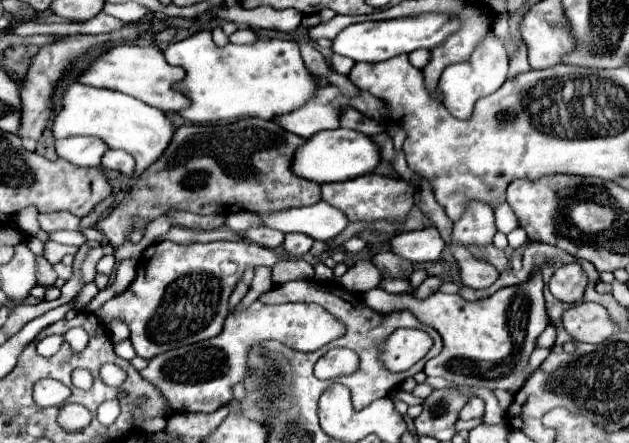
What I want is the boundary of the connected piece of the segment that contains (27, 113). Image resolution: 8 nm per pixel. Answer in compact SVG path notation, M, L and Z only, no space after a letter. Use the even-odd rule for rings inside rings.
M142 20L138 24L126 24L120 30L108 32L108 34L74 34L74 36L56 36L56 42L46 44L38 50L38 54L32 58L32 64L28 68L26 80L22 84L22 128L18 136L28 136L38 140L42 136L42 130L48 126L50 112L52 112L52 94L56 90L56 84L64 78L66 70L70 64L78 58L84 56L92 46L98 44L110 44L110 42L122 42L122 40L136 40L140 34L150 30L150 20Z

